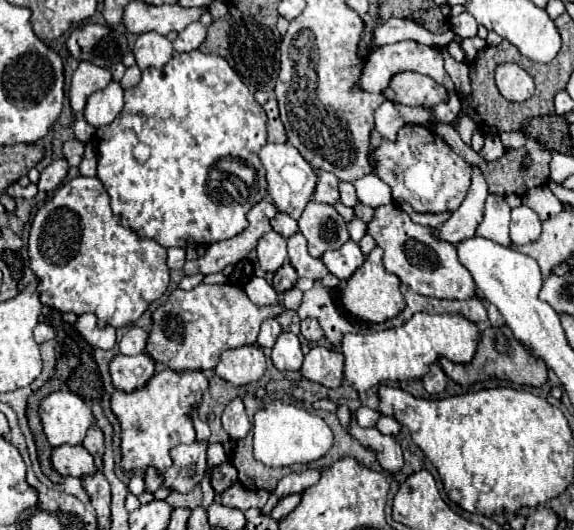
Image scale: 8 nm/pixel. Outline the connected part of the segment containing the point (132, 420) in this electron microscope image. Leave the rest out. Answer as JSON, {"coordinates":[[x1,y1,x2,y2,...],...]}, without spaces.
{"coordinates":[[169,368,157,372,145,388,135,390,133,394,115,392,111,396,111,408,121,422,121,466,125,470,133,470,137,474,145,474,147,466,157,466,159,470,167,470,173,460,169,458,169,450,177,444,193,442,193,423,189,410,201,402,203,392,209,388,209,380,203,372,173,372]]}

